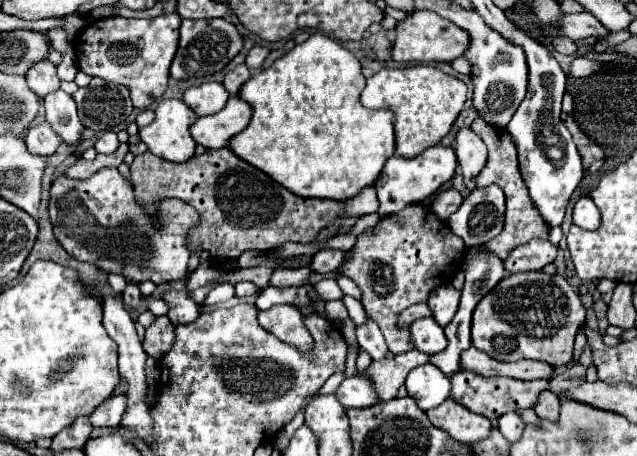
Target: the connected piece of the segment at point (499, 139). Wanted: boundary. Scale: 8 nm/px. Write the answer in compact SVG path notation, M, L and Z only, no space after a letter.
M475 118L473 124L471 124L471 130L487 144L489 148L489 160L485 164L485 168L480 172L476 178L477 188L483 188L490 184L497 184L499 188L503 188L505 196L507 196L507 214L505 214L505 228L499 236L495 236L493 240L489 240L487 244L481 244L481 246L475 246L471 248L467 254L465 254L465 260L471 256L473 250L487 250L491 254L495 254L499 260L505 260L509 256L511 250L515 250L517 246L523 246L527 244L529 240L533 238L547 238L549 234L549 228L547 224L543 224L543 216L539 216L539 212L535 212L535 204L531 204L531 198L529 198L529 192L527 192L527 186L521 178L521 172L519 172L519 164L517 164L517 150L515 150L515 142L511 140L511 134L505 130L505 128L497 128L497 126L491 126L487 124L485 120L481 118Z

